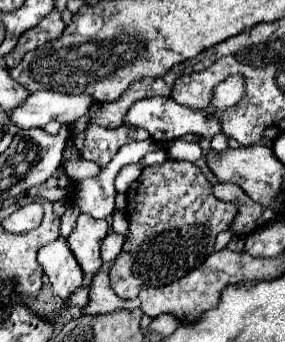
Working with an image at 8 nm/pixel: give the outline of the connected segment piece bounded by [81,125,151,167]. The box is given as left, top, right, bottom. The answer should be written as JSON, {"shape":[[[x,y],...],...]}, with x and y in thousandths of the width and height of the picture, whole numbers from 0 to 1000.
{"shape":[[[319,365],[319,377],[305,377],[284,401],[284,453],[291,465],[333,471],[340,482],[368,488],[418,442],[418,430],[460,412],[509,412],[509,406],[530,406],[530,395],[509,377],[474,377],[453,365],[425,365],[411,377],[368,377]]]}

